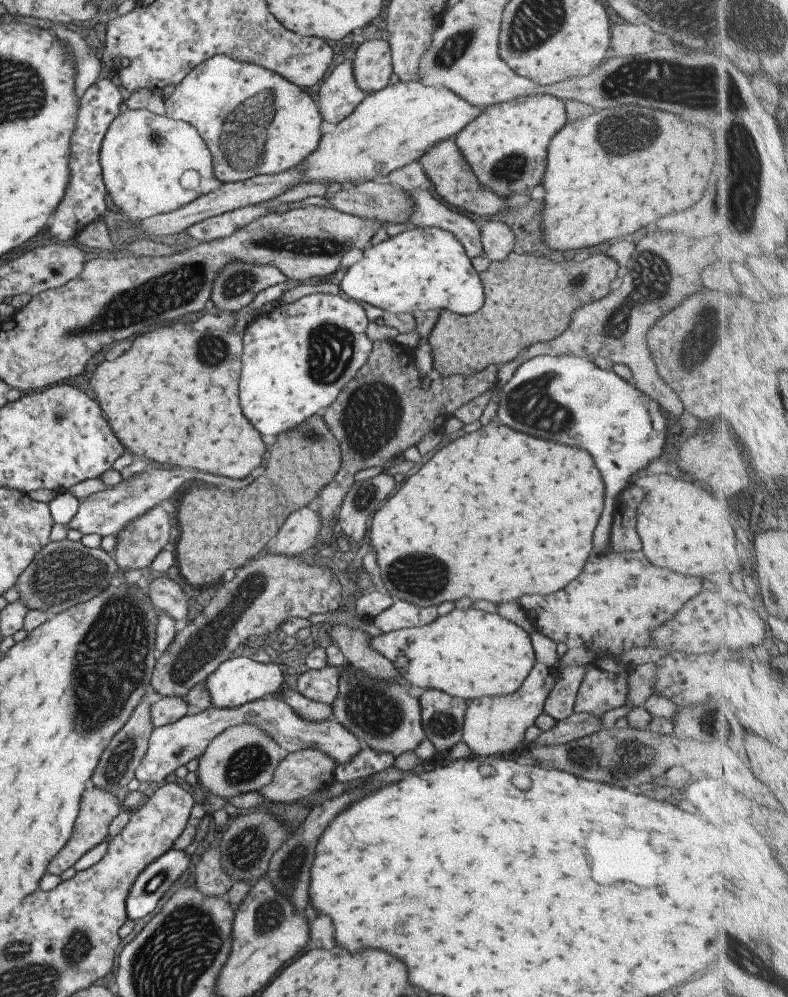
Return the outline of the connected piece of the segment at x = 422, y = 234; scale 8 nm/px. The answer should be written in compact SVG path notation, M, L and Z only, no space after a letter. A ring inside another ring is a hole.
M409 225L406 231L377 245L370 245L364 250L362 259L348 268L339 288L344 296L352 300L394 314L444 310L459 315L470 315L484 304L482 282L460 240L448 230L436 227Z

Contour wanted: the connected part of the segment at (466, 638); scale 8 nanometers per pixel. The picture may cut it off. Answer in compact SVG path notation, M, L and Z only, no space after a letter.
M471 606L470 610L453 610L426 626L388 631L379 636L372 636L370 646L378 654L390 660L406 682L418 688L446 692L467 702L478 698L498 698L514 694L537 663L532 641L527 632L514 622L503 618L498 612L491 614L473 609Z

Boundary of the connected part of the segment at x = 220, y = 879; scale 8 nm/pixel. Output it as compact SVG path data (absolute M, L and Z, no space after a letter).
M218 847L204 852L200 862L196 864L196 890L200 890L204 896L214 896L214 898L224 898L224 895L234 882L226 874L220 862L220 852Z

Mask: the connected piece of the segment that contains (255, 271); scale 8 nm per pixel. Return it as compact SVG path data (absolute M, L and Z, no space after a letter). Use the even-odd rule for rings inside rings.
M234 260L226 264L214 278L211 300L226 313L242 310L256 298L256 294L285 283L286 279L276 266Z

